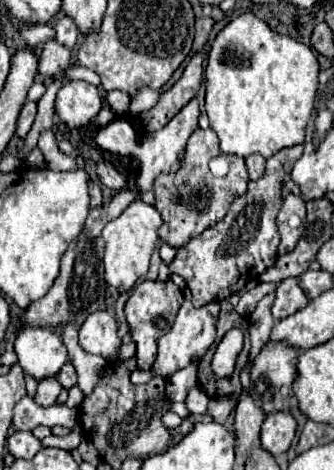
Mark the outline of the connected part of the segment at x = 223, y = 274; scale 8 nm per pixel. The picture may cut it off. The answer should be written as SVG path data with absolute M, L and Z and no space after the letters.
M293 145L269 157L265 175L259 181L249 181L247 193L233 201L229 213L223 219L177 249L175 259L169 263L169 271L185 279L187 287L193 293L195 307L203 307L211 301L223 301L231 297L275 263L279 245L279 231L275 219L281 209L281 185L283 179L291 173L295 161L301 157L301 153L303 145Z

